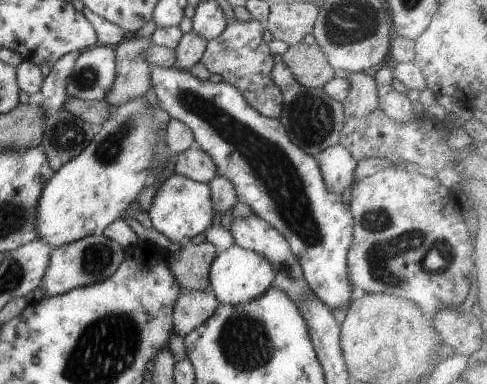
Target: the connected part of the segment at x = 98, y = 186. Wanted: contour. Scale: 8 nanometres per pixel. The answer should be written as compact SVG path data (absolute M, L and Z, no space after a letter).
M143 95L108 107L108 116L100 123L100 128L87 147L53 172L43 186L36 205L37 238L45 240L54 249L88 235L101 236L104 227L123 217L129 209L129 203L147 186L146 179L150 175L154 146L158 143L152 107L148 106L147 98L148 96Z

